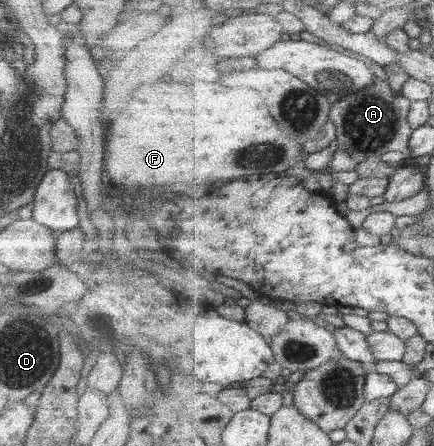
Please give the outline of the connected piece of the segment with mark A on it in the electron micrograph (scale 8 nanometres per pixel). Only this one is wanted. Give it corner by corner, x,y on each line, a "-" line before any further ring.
377,74
377,79
369,86
342,96
340,101
332,105
330,120
336,127
337,146
348,150
358,163
375,156
382,157
391,151
411,157
409,143
414,131
408,121
411,105
412,102
400,91
393,90
387,76

